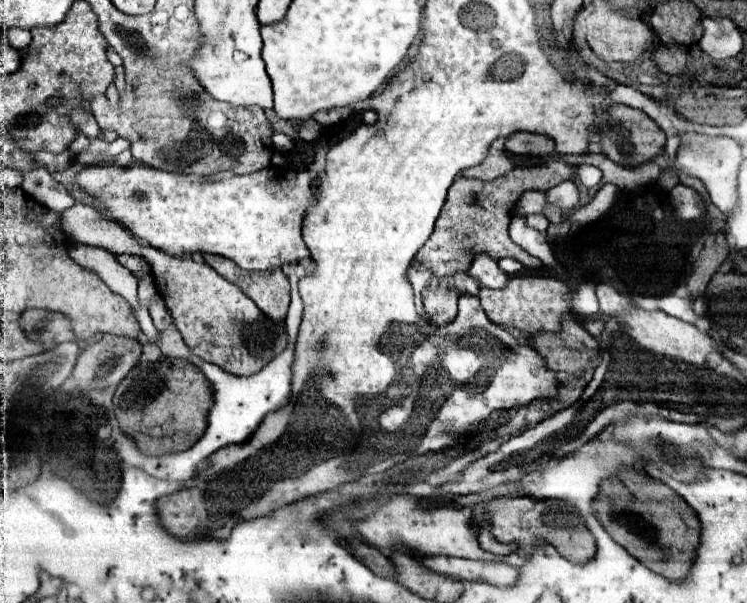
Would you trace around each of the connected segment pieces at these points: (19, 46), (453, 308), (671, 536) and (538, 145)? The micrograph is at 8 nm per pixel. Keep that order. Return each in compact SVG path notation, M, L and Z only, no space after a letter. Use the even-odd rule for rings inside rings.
M22 28L6 29L3 31L3 36L6 37L10 45L13 45L13 47L19 51L27 47L32 40L30 30Z
M437 287L423 295L425 313L429 315L429 323L435 327L449 325L457 315L457 299L459 293L451 293L449 289Z
M627 469L621 473L621 479L605 481L601 485L601 495L595 501L595 509L611 537L615 537L615 541L619 541L645 567L675 583L687 579L695 559L695 549L699 545L701 523L687 501L673 489L653 477Z
M519 131L511 135L505 149L517 155L549 155L555 151L555 141L547 135Z

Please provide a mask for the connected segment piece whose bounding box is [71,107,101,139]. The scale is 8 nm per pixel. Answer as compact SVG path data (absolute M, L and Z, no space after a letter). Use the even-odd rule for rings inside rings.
M79 107L79 109L75 109L75 113L71 115L71 119L73 119L73 123L77 125L77 129L79 129L79 133L83 133L83 135L87 135L87 137L91 137L91 139L95 139L97 135L99 135L99 125L97 125L97 121L95 121L95 117L89 113L89 111L85 111L83 107Z

